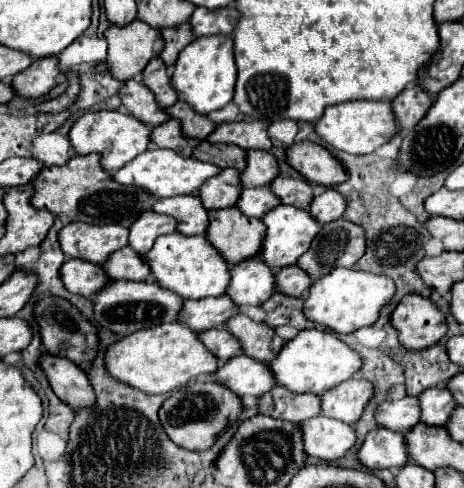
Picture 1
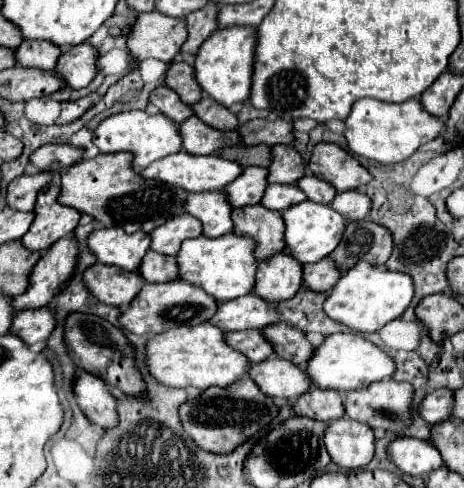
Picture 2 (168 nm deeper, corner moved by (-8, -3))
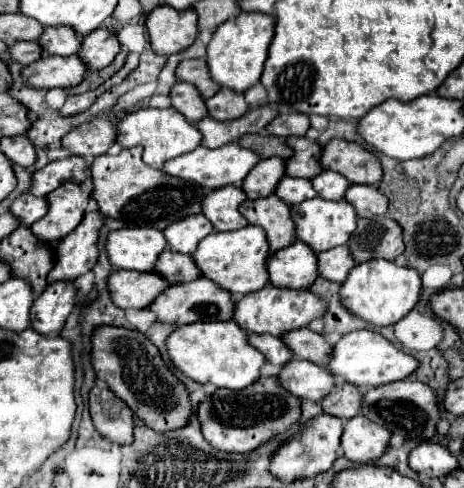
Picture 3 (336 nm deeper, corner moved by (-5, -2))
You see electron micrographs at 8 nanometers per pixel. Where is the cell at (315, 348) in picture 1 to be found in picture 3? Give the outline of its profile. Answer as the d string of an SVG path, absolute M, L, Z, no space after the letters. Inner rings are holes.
M351 331L343 335L343 339L333 347L333 357L329 361L329 371L333 375L343 377L345 381L357 387L367 387L367 385L379 387L393 381L401 381L405 377L411 377L417 367L419 367L419 361L415 357L403 353L383 335L373 331Z

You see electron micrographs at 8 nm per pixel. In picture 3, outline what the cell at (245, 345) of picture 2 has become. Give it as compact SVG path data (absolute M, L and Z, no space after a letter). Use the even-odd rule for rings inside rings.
M249 335L249 343L253 347L257 347L269 363L281 367L285 363L289 363L291 359L295 359L295 353L283 343L281 337L273 337L273 335Z

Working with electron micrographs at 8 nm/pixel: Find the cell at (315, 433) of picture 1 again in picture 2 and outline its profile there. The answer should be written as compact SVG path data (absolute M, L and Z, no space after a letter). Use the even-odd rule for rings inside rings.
M350 418L332 420L324 432L324 444L332 462L348 470L366 466L374 456L372 428Z

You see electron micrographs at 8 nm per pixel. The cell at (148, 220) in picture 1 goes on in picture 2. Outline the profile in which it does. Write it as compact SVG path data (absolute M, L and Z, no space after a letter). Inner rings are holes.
M190 214L172 216L172 220L166 220L160 228L150 232L152 236L150 248L160 254L174 256L186 238L196 238L200 234L202 234L202 224Z

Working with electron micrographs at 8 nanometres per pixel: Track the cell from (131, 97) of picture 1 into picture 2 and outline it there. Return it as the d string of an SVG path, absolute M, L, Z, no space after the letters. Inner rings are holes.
M158 86L156 90L152 90L148 100L152 106L156 106L164 116L168 116L176 124L182 124L186 118L190 118L194 114L192 108L188 104L182 104L178 94L166 86Z

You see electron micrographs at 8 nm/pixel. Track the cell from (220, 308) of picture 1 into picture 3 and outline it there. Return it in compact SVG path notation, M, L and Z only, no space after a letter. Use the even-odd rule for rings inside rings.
M267 285L257 293L249 293L243 299L235 301L235 321L239 327L247 329L249 333L271 333L277 337L283 337L285 333L293 329L307 327L311 321L321 319L327 311L327 303L311 293L309 289L285 289L285 287L273 287Z

